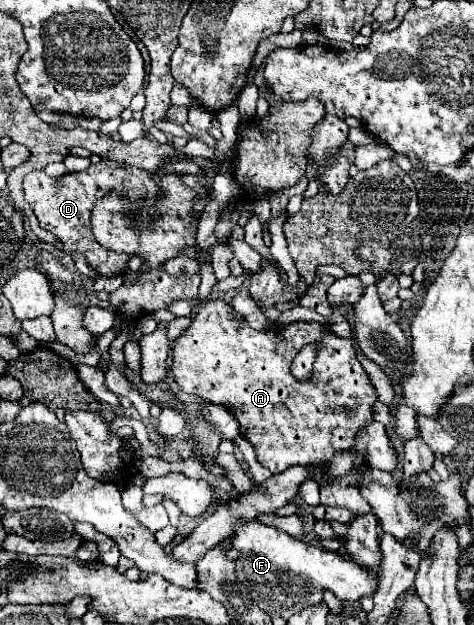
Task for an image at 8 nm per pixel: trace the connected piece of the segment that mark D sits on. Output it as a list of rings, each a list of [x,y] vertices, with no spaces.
[[[101,159],[99,163],[89,165],[83,171],[65,173],[59,179],[47,177],[43,171],[31,171],[23,179],[23,189],[25,189],[25,199],[35,211],[41,229],[53,233],[63,243],[63,253],[83,255],[87,259],[87,265],[103,277],[115,277],[117,273],[123,273],[131,257],[109,251],[93,239],[93,233],[89,227],[91,207],[97,201],[101,201],[105,195],[109,195],[109,191],[117,191],[125,195],[125,199],[141,199],[141,203],[159,203],[161,199],[157,183],[149,179],[145,171],[141,171],[139,167],[111,161],[111,159]]]

